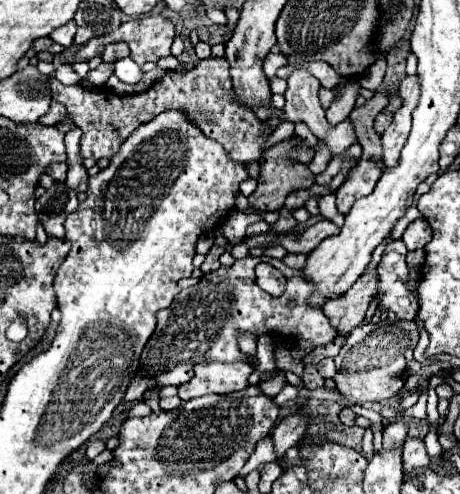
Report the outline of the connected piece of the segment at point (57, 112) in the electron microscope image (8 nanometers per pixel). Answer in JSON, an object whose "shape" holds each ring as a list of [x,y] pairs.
{"shape":[[[52,102],[48,114],[44,114],[44,118],[40,118],[40,124],[46,124],[46,126],[54,126],[54,124],[60,124],[68,118],[66,114],[66,108],[60,104],[60,102]]]}

